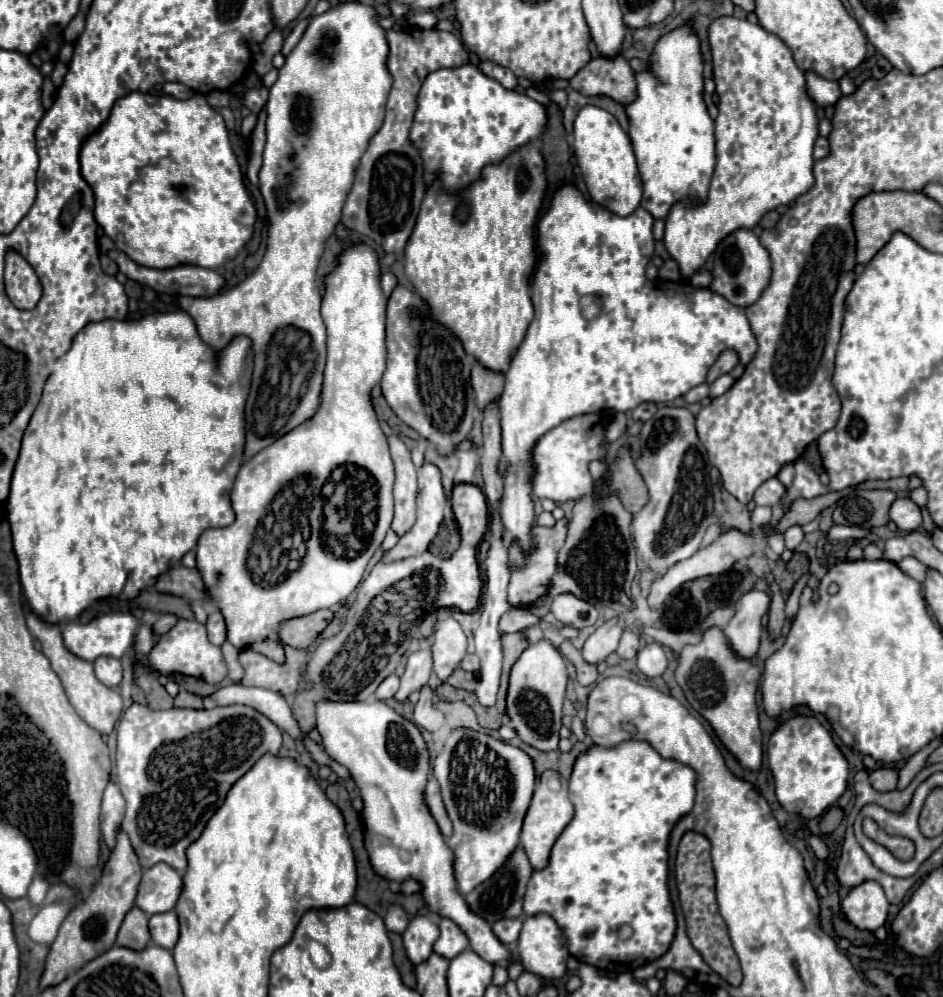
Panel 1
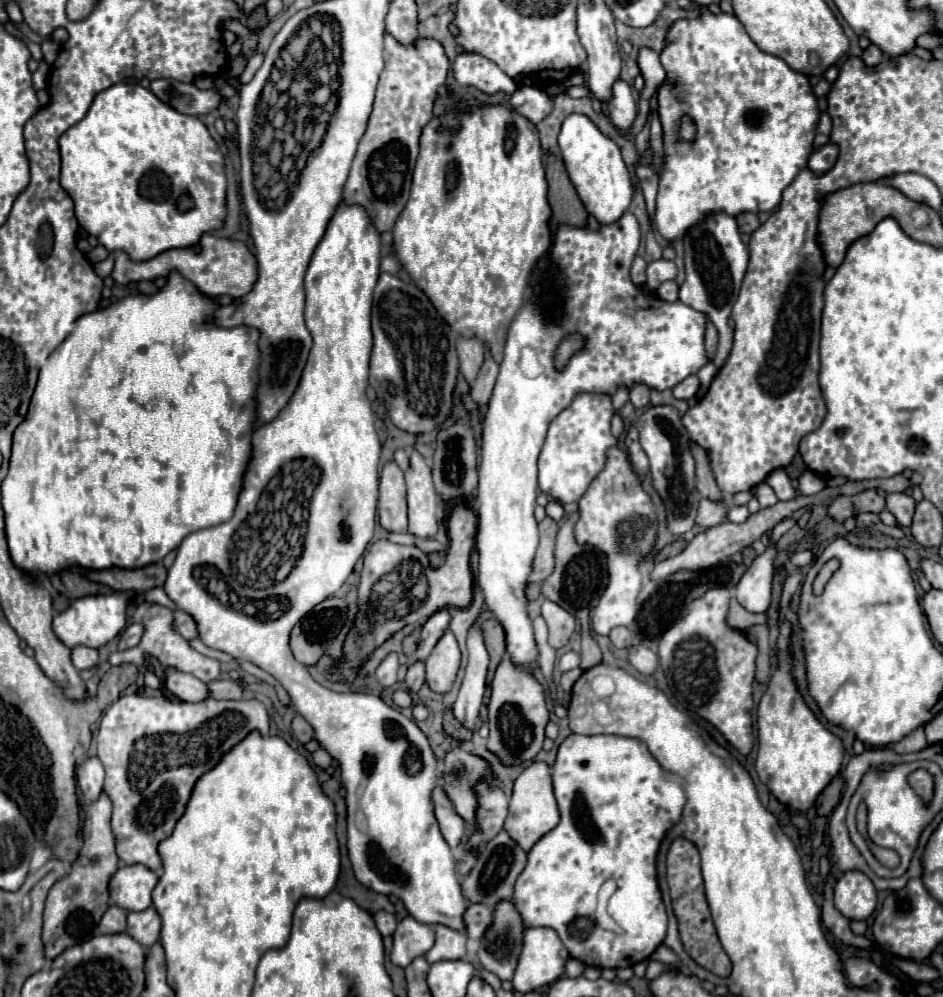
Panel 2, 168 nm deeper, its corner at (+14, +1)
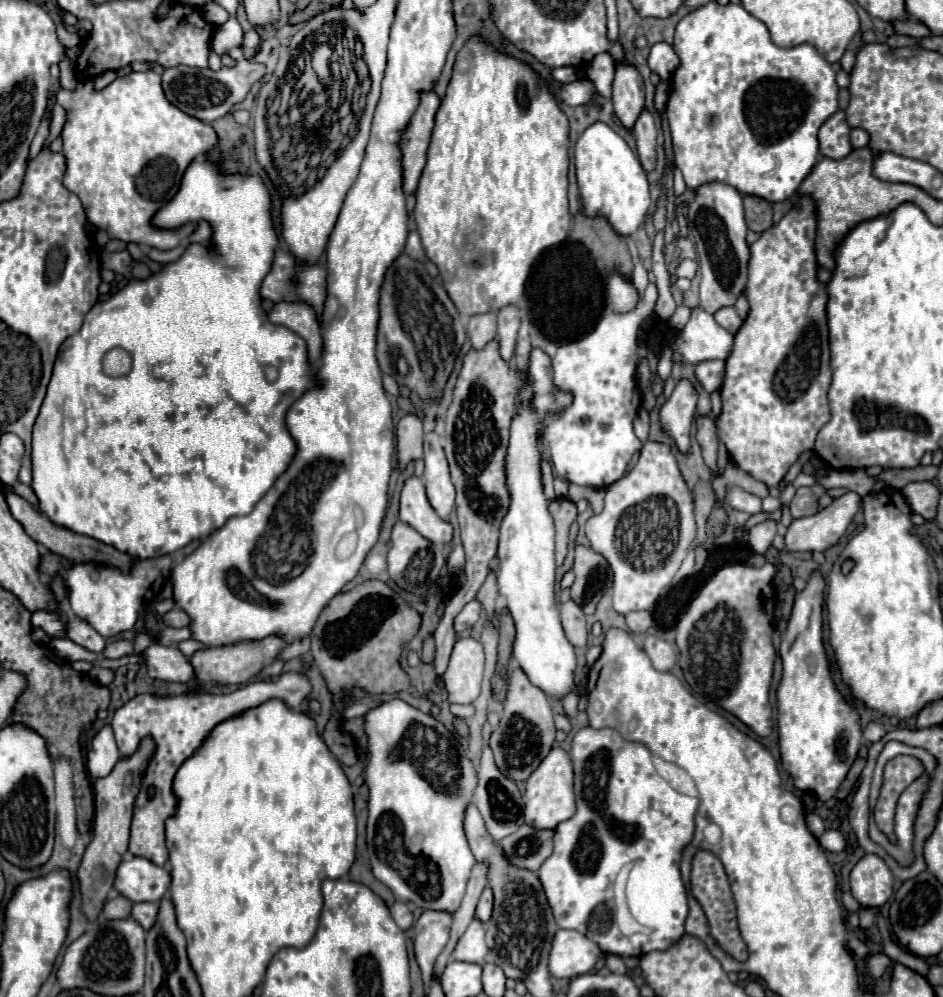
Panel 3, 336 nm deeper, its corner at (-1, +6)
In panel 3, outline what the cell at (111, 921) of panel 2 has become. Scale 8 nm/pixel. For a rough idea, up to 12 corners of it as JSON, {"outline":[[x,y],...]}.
{"outline":[[116,895],[102,907],[106,919],[130,917],[132,903]]}

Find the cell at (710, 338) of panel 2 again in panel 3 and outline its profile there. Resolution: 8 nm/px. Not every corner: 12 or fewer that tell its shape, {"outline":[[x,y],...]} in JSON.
{"outline":[[722,307],[714,313],[718,325],[732,335],[740,329],[742,319],[736,307]]}

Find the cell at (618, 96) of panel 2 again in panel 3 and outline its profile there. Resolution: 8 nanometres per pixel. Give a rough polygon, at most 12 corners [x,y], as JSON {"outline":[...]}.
{"outline":[[646,109],[636,121],[638,159],[656,167],[656,125]]}

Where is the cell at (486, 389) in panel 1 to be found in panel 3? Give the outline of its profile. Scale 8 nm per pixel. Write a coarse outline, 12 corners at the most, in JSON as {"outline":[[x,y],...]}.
{"outline":[[496,313],[472,315],[468,337],[482,349],[496,337]]}

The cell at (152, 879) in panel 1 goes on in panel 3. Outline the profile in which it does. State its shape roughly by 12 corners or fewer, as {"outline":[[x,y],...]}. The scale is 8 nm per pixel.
{"outline":[[144,857],[118,865],[114,889],[132,903],[156,903],[170,875]]}

